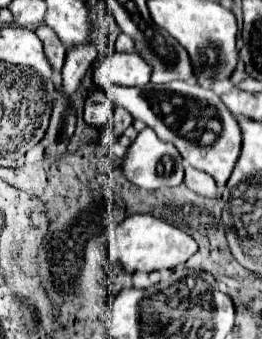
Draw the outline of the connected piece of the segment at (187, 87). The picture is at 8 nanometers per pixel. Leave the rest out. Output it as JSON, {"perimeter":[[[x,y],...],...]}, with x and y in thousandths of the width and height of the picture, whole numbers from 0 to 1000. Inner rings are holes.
{"perimeter":[[[649,242],[618,254],[557,248],[542,260],[427,254],[405,265],[405,277],[435,307],[481,319],[519,354],[542,354],[557,372],[573,372],[618,413],[656,419],[725,490],[802,513],[840,555],[863,549],[916,460],[924,389],[855,301],[840,289],[824,295],[802,265],[771,265],[740,242]],[[786,395],[817,401],[824,419],[779,425]]]}

